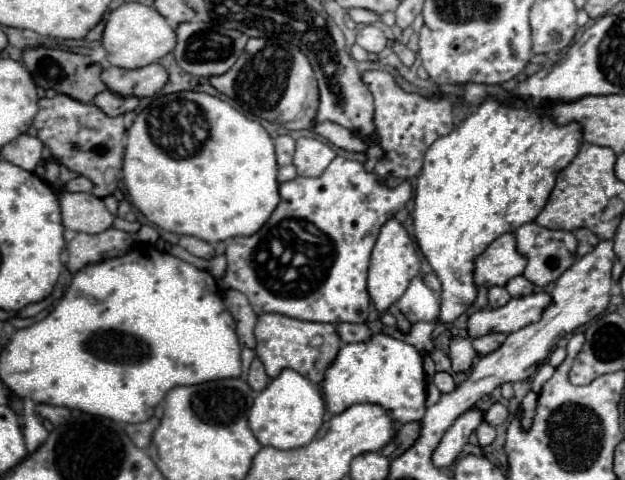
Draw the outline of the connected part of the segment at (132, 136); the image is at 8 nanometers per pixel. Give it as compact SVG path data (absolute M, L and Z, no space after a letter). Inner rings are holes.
M177 92L157 96L141 110L127 132L123 180L135 208L157 228L187 234L205 242L221 242L235 236L255 234L277 208L279 182L273 138L259 124L237 112L221 98L203 92Z

